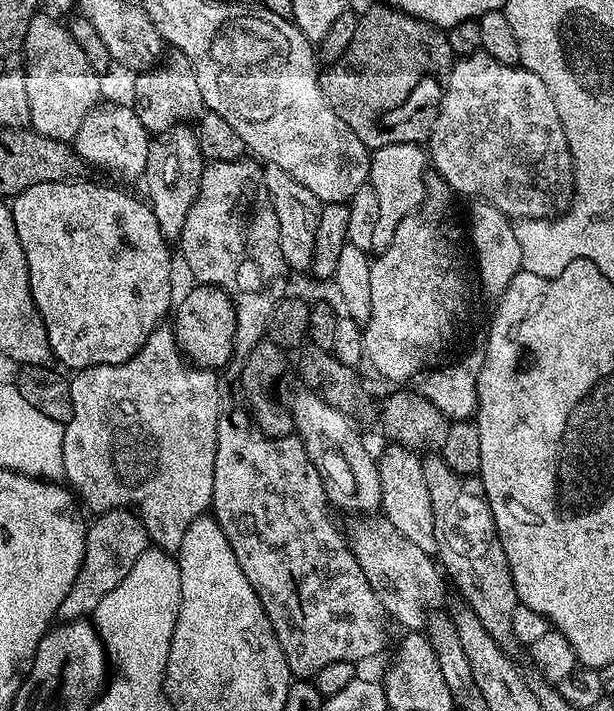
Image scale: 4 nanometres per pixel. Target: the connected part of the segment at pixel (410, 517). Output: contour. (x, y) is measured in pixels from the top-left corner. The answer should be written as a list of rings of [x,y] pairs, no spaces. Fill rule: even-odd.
[[[388,446],[378,463],[382,482],[382,515],[392,523],[394,530],[398,530],[398,534],[402,534],[402,538],[410,538],[414,546],[419,546],[430,554],[435,553],[434,510],[430,506],[426,474],[422,474],[421,457],[406,447]]]

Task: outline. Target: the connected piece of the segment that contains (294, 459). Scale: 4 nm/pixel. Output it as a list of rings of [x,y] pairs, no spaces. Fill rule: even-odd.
[[[244,410],[233,416],[221,415],[210,512],[218,526],[222,526],[222,534],[226,534],[238,566],[242,566],[242,574],[254,586],[254,594],[258,594],[296,678],[314,678],[330,662],[359,665],[360,660],[378,655],[388,640],[389,621],[384,608],[366,582],[347,535],[332,521],[331,511],[322,478],[310,462],[299,436],[293,434],[273,440],[256,427],[251,415]]]

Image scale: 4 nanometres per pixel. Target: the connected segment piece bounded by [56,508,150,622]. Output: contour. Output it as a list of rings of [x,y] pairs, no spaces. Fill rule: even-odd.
[[[115,508],[109,512],[101,512],[96,520],[87,525],[88,533],[84,543],[82,566],[78,570],[78,578],[74,578],[74,586],[70,586],[70,594],[62,598],[62,606],[58,606],[57,617],[61,621],[82,620],[95,613],[98,602],[130,574],[130,566],[138,562],[144,552],[149,551],[150,541],[144,524],[135,512],[127,508]]]

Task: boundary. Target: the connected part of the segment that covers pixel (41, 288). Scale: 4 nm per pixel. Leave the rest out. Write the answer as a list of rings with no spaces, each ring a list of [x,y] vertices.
[[[81,178],[66,182],[42,182],[38,186],[30,186],[22,190],[22,194],[18,194],[10,204],[14,218],[14,230],[26,254],[26,266],[30,274],[30,294],[46,326],[46,338],[50,342],[50,350],[57,365],[65,364],[65,366],[60,366],[65,369],[72,368],[71,370],[121,364],[134,358],[134,354],[142,350],[142,346],[150,338],[152,331],[165,323],[164,315],[167,312],[169,315],[174,304],[174,296],[172,300],[172,256],[168,253],[170,244],[165,240],[158,226],[158,218],[154,218],[151,204],[143,199],[135,200],[130,193],[123,192],[120,188],[107,188],[104,184],[87,184],[86,181],[87,179]]]

